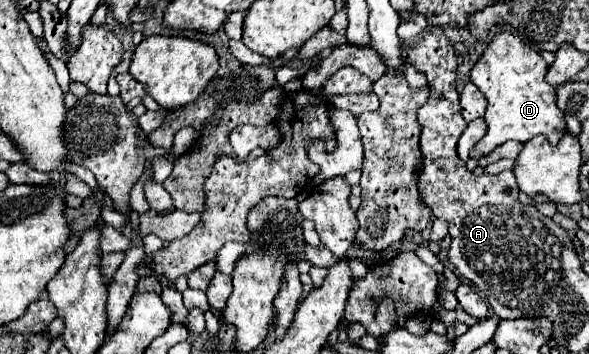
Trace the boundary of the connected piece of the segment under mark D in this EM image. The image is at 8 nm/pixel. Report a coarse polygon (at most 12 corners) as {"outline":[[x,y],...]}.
{"outline":[[502,31],[470,73],[488,133],[470,157],[510,139],[564,137],[548,65]]}

